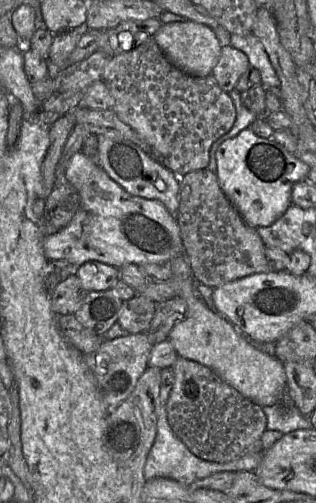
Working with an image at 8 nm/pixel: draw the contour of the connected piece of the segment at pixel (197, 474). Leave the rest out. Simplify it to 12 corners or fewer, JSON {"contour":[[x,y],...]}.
{"contour":[[172,366],[161,369],[157,434],[146,481],[189,485],[222,471],[255,471],[262,452],[229,462],[195,456],[173,432],[167,402]]}

